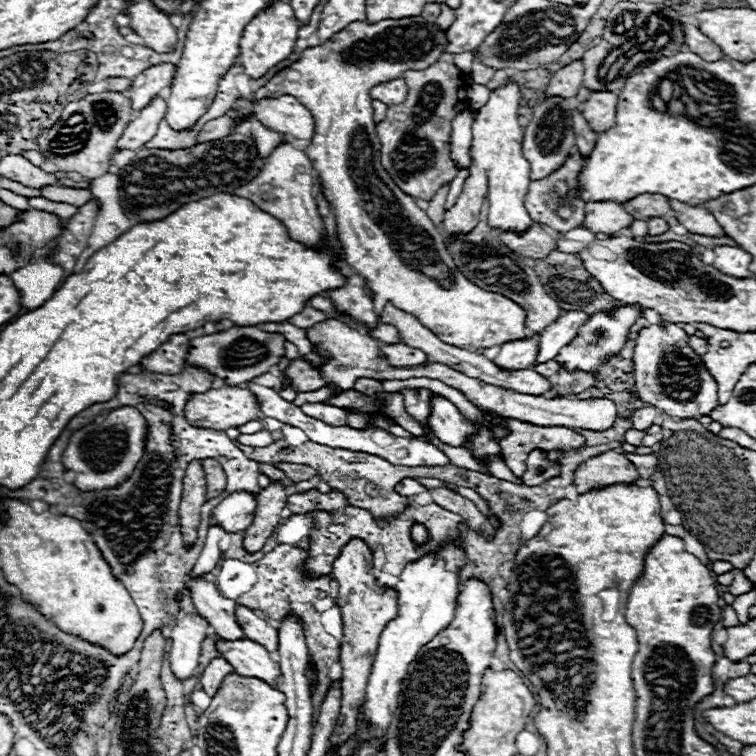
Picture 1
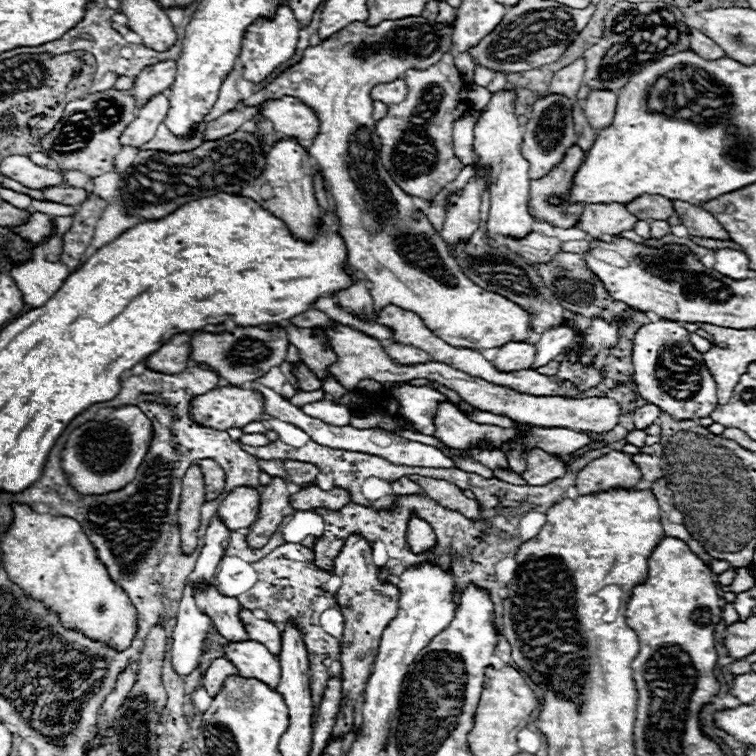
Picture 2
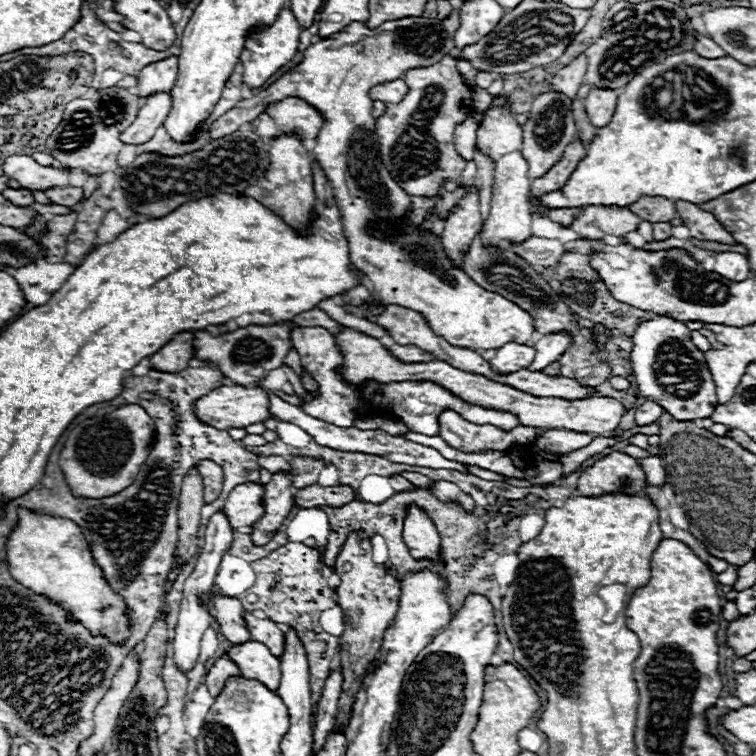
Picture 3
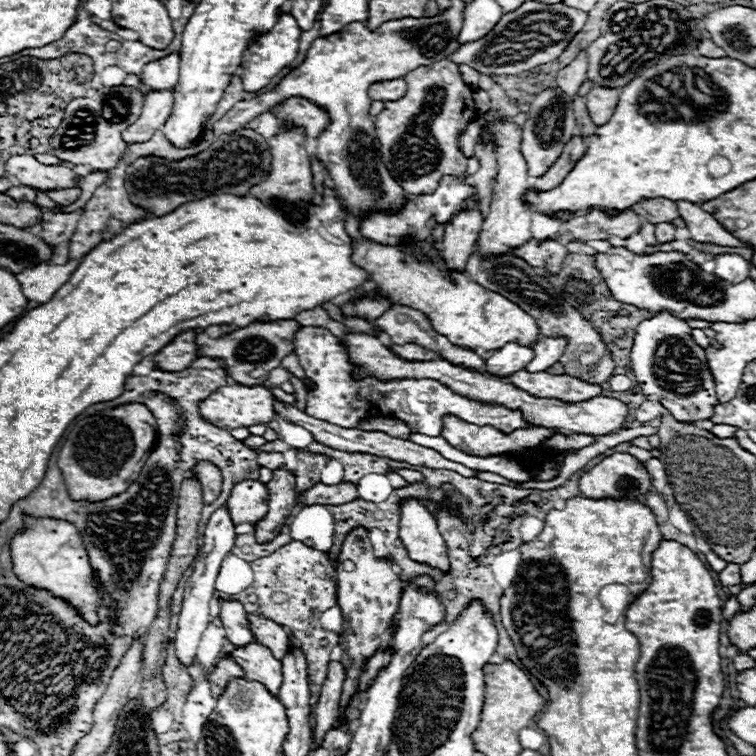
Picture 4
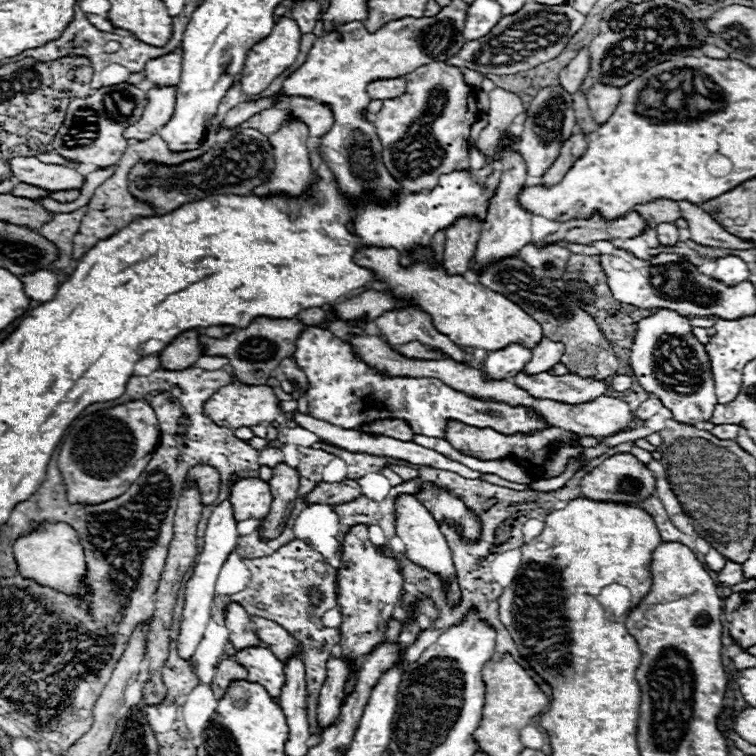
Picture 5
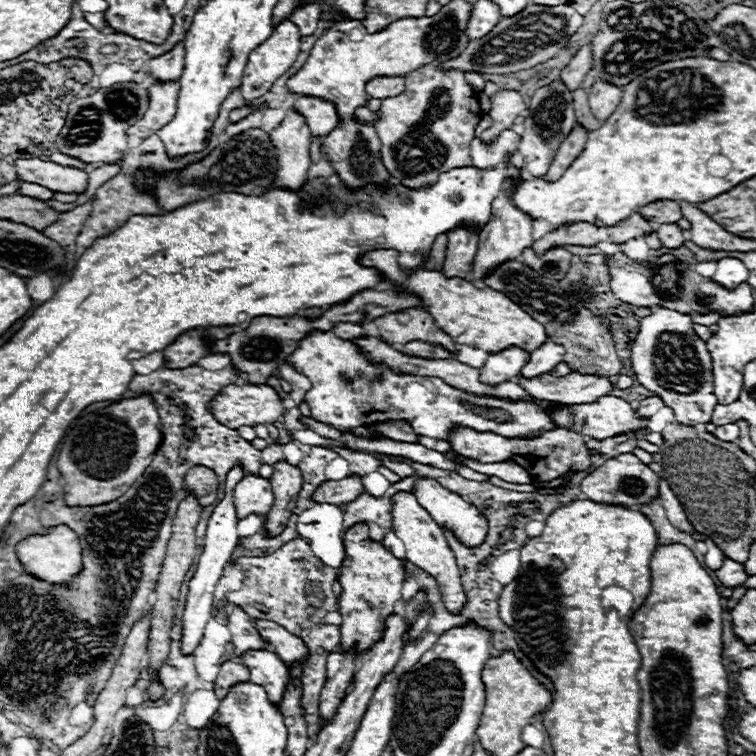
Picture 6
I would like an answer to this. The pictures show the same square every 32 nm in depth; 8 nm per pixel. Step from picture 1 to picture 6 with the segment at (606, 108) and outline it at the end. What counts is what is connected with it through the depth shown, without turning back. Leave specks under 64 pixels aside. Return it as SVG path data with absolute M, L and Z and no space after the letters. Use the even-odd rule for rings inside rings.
M596 82L590 90L588 90L588 102L590 102L590 108L594 112L594 116L598 120L606 120L614 110L616 106L620 104L622 100L622 90L620 86L610 86L608 82Z

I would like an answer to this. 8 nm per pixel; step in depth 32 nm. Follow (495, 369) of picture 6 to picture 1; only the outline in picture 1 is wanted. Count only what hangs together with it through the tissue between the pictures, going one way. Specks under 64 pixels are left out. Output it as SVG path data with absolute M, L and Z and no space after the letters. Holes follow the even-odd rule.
M538 338L512 340L502 344L498 356L494 358L494 364L502 370L522 370L530 368L536 362L536 354L538 354Z

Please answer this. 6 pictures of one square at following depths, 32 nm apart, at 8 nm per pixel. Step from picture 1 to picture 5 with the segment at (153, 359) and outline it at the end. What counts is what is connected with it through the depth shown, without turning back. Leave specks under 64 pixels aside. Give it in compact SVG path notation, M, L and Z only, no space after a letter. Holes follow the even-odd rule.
M190 330L186 334L180 334L174 342L170 342L170 346L162 350L160 360L162 360L162 368L182 370L192 366L202 354L204 348L198 342L198 330Z

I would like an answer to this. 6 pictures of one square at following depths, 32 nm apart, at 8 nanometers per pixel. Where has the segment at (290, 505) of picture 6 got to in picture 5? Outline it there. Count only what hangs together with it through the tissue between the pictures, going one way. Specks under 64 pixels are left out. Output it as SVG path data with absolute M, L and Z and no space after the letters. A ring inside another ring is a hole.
M284 462L274 466L274 476L270 478L272 506L260 526L262 538L276 538L284 530L294 510L294 502L298 498L298 488L300 488L298 482L300 482L300 476L296 468L290 468Z

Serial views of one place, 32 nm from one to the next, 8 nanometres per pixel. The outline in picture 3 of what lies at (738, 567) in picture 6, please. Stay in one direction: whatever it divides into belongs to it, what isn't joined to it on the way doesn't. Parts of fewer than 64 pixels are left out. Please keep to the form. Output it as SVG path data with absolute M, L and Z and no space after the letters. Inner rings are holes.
M732 564L724 572L718 574L718 582L724 586L732 586L736 578L738 578L738 566L732 566Z

